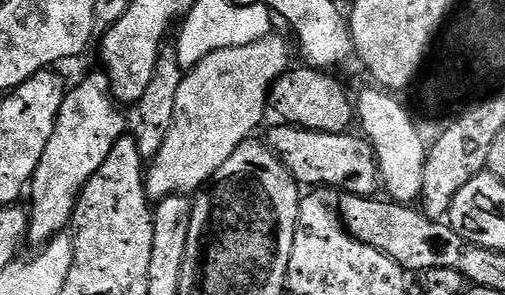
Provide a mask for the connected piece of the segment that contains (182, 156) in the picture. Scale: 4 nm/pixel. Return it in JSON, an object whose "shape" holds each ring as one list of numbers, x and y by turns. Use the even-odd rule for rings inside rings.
{"shape":[[277,35,244,47,212,51,212,55,200,59,200,63,196,63,182,78,180,91,176,91,176,111,172,115,172,127,168,127,168,139,164,139,164,147,160,147,145,170,147,198,157,203,166,197,190,195,203,188,216,175,216,171,228,163,230,156,255,136,254,128,261,123,266,109,268,113,270,89,291,65,290,49,285,39]]}

